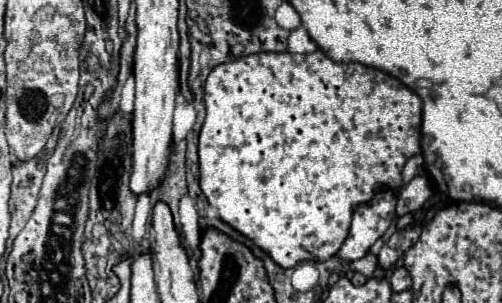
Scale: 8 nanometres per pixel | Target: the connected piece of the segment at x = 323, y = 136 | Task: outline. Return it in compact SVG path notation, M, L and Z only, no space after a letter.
M287 51L255 53L213 67L205 81L205 111L207 111L205 123L199 133L199 187L207 197L209 205L217 207L223 223L227 223L229 227L251 239L283 269L291 269L303 261L327 261L335 257L349 233L353 211L359 205L369 203L379 187L389 189L397 195L403 187L401 171L405 161L421 153L419 139L421 139L423 101L389 73L379 71L375 67L365 67L361 63L335 63L323 51L315 51L309 55L295 55Z

